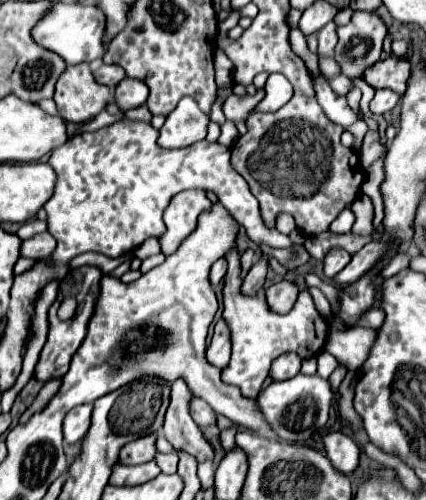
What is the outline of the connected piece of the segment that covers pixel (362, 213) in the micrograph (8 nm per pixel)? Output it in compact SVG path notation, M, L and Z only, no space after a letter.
M359 195L353 203L351 203L351 211L355 215L355 225L353 225L353 233L359 235L373 235L375 227L373 227L373 203L367 195Z

